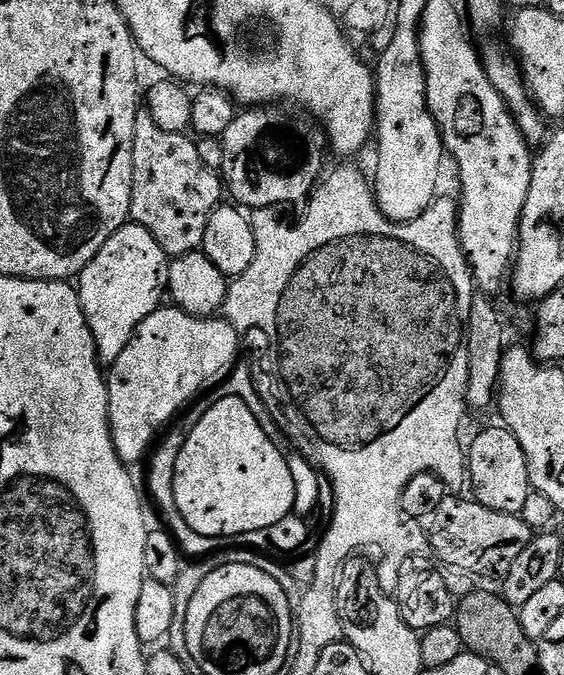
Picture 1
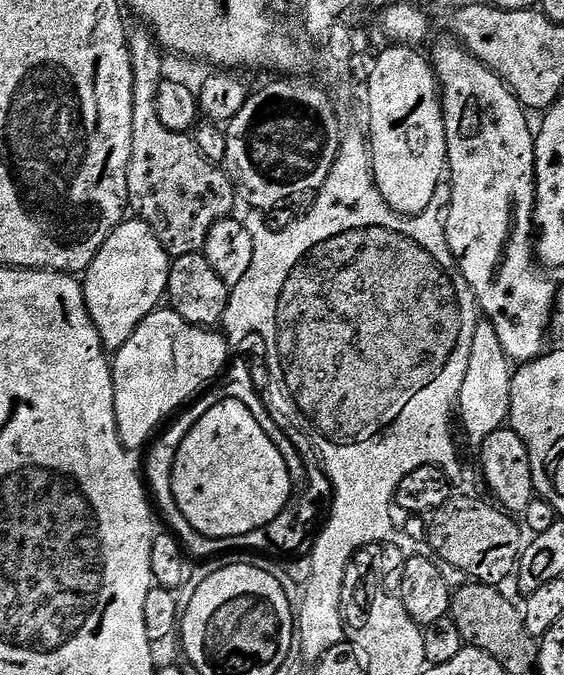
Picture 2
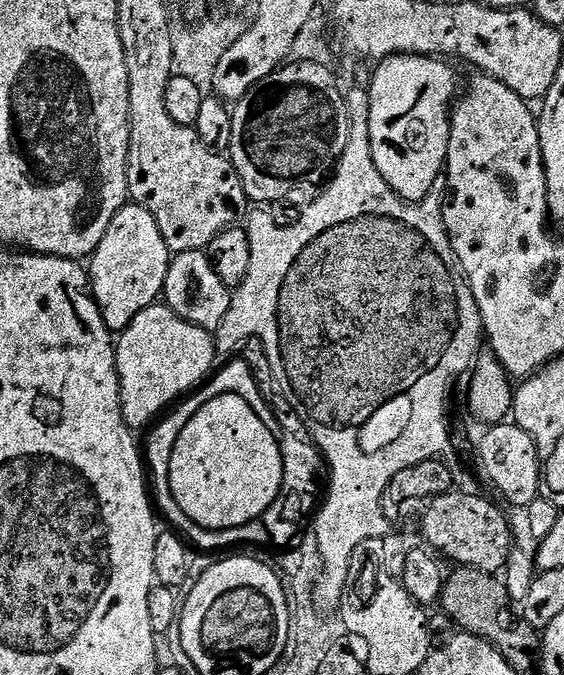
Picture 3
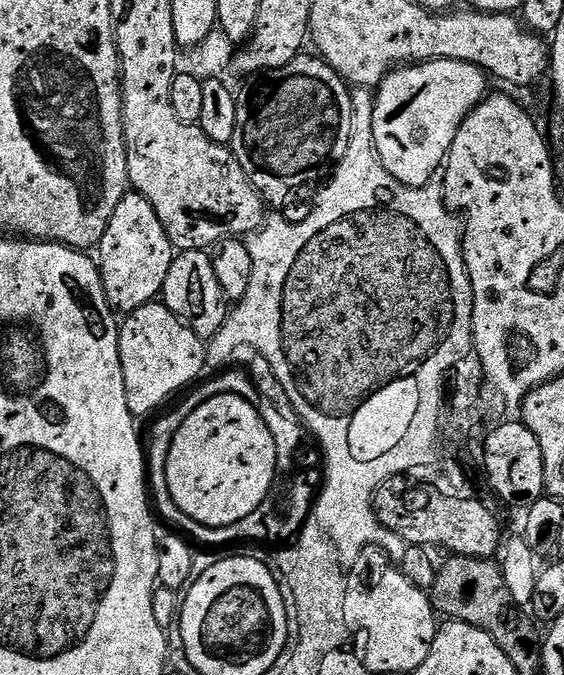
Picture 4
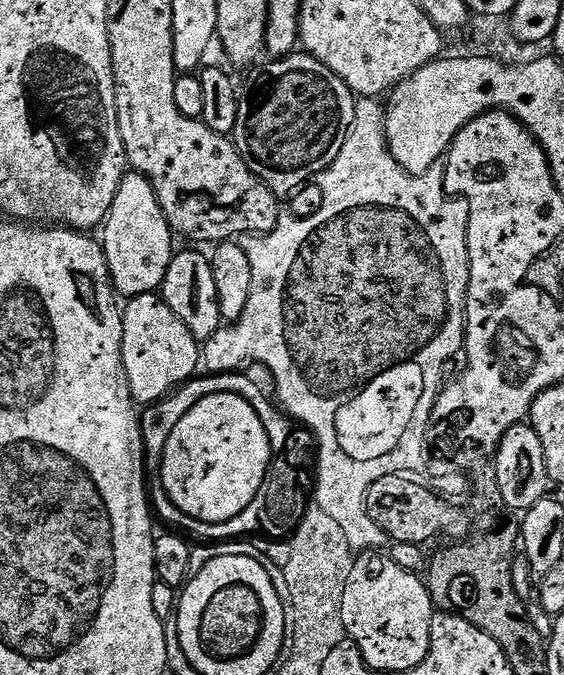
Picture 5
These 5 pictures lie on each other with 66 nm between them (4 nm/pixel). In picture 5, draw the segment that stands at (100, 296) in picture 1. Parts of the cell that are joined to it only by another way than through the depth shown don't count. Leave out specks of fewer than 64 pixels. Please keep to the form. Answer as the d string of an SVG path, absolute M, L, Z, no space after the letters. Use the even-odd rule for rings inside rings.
M125 171L118 194L114 194L114 202L102 225L103 232L106 262L117 293L121 297L131 298L156 292L164 283L166 270L170 270L174 233L158 202L158 194L154 194L154 186L141 172Z

